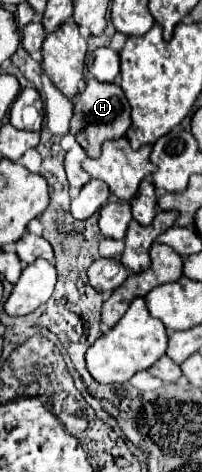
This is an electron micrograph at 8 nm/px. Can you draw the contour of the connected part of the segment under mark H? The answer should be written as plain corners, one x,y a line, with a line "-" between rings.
95,78
87,80
87,88
75,98
75,112
71,118
71,134
91,158
99,158
101,146
107,140
119,140
131,126
131,106
117,84
101,84

